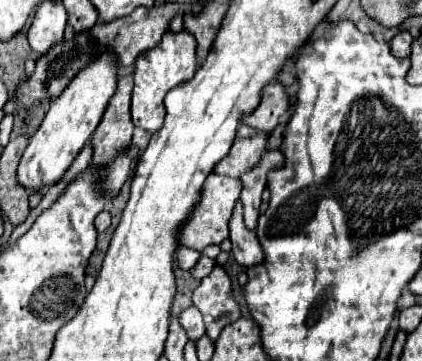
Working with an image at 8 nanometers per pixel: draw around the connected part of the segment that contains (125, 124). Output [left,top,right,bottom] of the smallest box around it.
[92,73,134,165]

